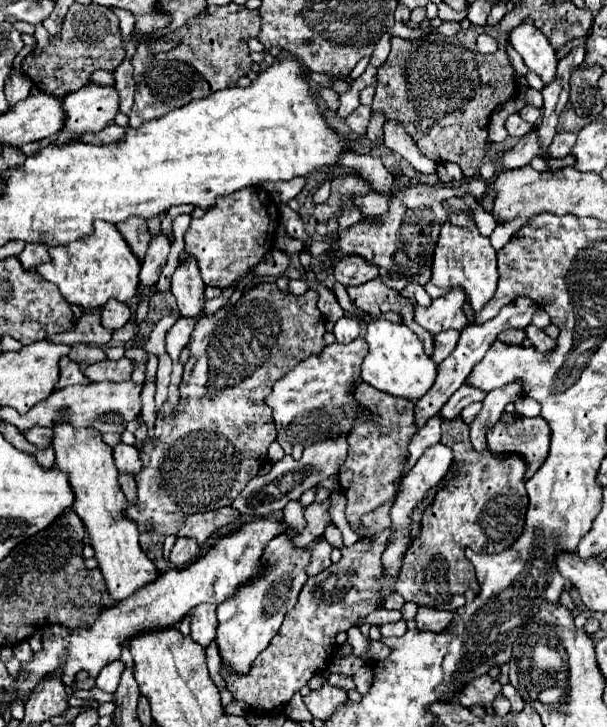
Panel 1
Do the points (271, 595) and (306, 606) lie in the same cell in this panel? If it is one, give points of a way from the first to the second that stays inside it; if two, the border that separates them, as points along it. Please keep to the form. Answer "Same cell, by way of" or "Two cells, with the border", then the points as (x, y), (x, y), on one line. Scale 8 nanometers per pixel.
Two cells, with the border (249, 672), (254, 665), (254, 660), (268, 647), (274, 636), (278, 634), (286, 614), (296, 605), (307, 578)

